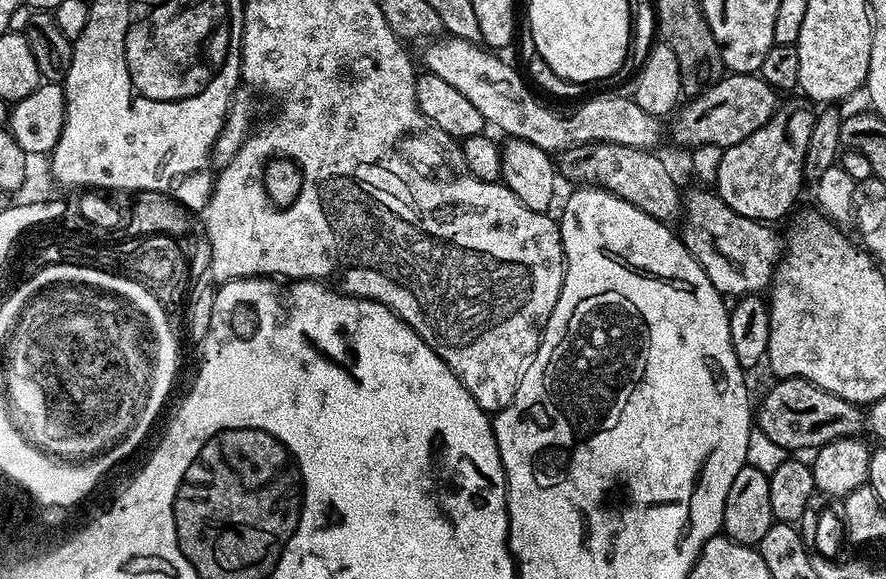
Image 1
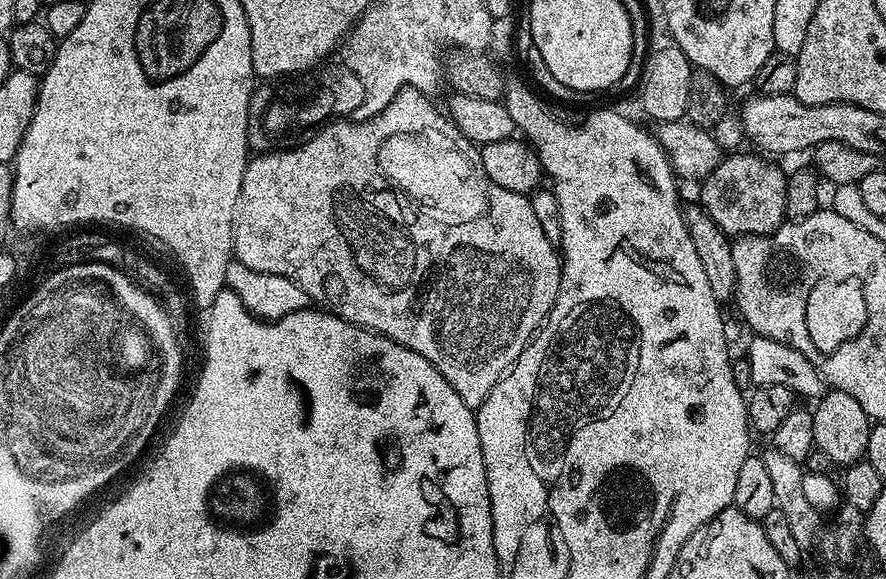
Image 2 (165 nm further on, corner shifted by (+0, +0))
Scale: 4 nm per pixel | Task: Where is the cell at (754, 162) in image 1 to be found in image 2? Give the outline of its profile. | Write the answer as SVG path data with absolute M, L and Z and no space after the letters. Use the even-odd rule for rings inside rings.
M745 150L725 155L699 185L699 203L729 237L769 236L786 220L788 176L776 163L763 155L751 156ZM764 159L764 160L763 160ZM769 160L769 161L768 161Z

